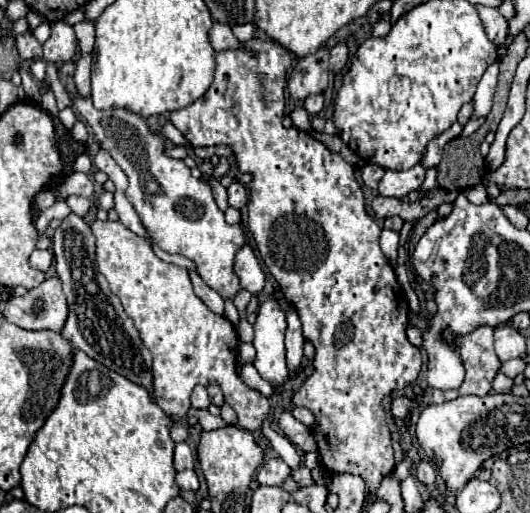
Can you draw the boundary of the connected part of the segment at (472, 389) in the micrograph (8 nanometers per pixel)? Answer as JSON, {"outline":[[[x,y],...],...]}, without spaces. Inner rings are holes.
{"outline":[[[481,325],[479,329],[475,329],[475,331],[467,333],[467,335],[461,335],[457,339],[457,351],[459,351],[463,367],[465,367],[465,381],[463,381],[463,385],[459,389],[453,389],[453,391],[441,391],[427,387],[423,391],[423,399],[421,399],[423,405],[439,403],[439,401],[451,401],[451,399],[461,397],[461,395],[487,395],[491,391],[491,381],[497,375],[499,365],[501,365],[501,361],[497,359],[495,351],[493,351],[493,331],[495,329],[489,327],[489,325]]]}

